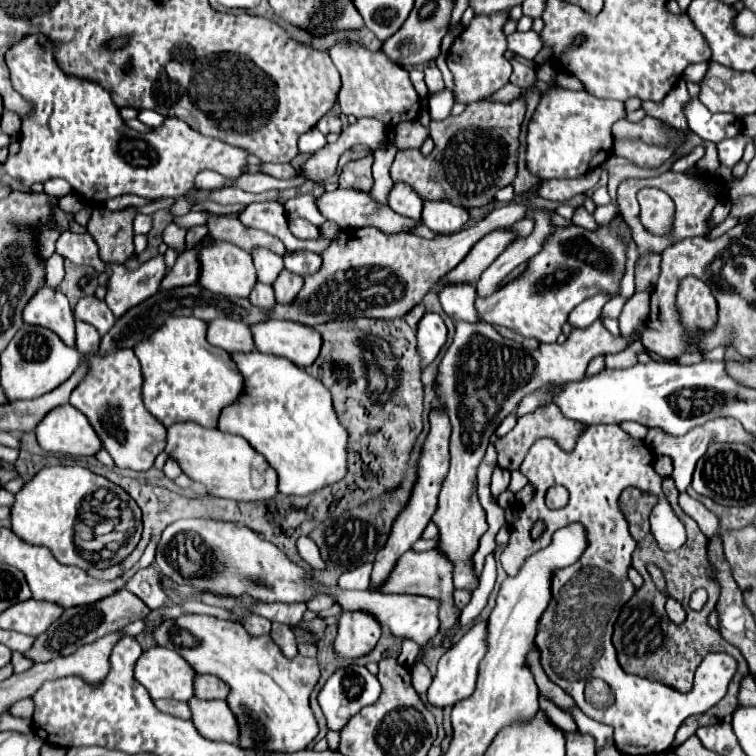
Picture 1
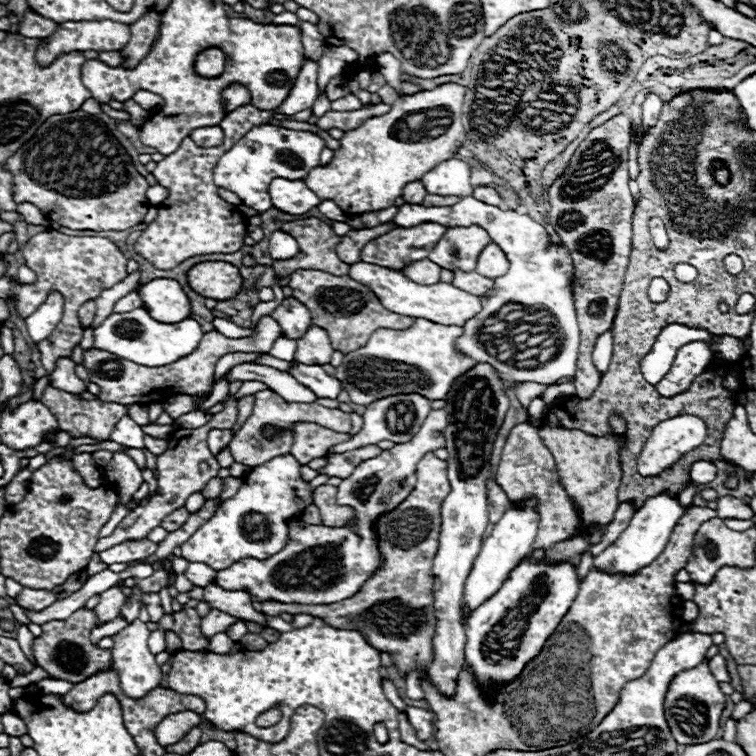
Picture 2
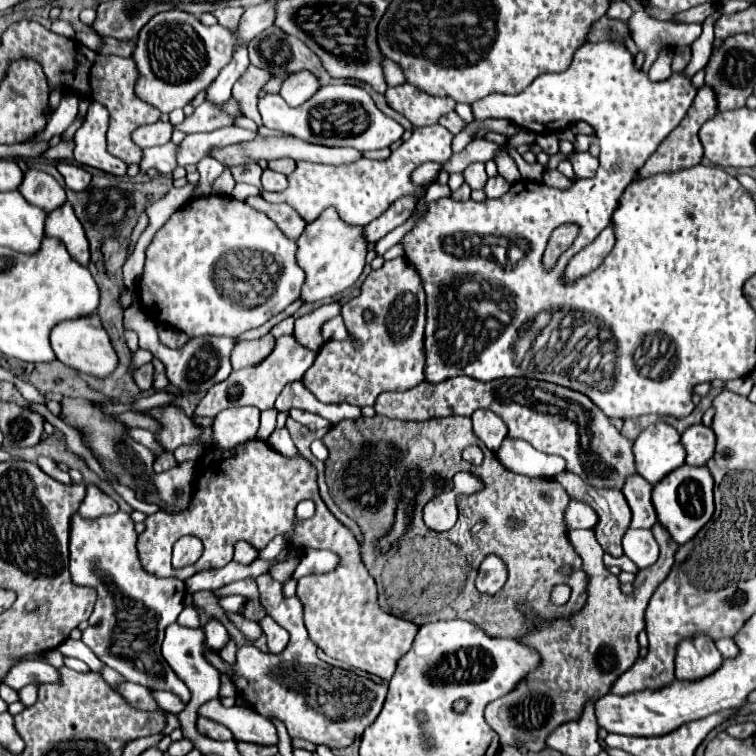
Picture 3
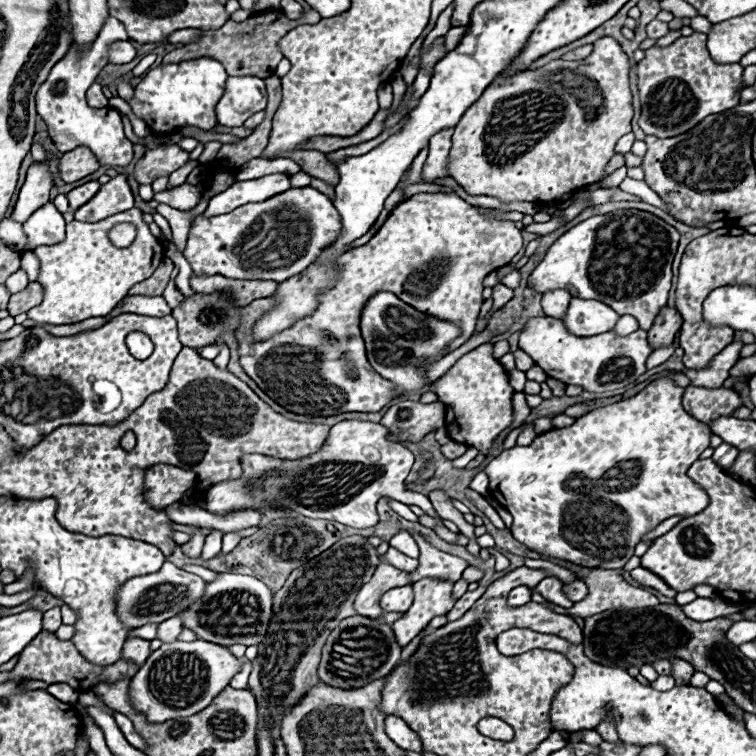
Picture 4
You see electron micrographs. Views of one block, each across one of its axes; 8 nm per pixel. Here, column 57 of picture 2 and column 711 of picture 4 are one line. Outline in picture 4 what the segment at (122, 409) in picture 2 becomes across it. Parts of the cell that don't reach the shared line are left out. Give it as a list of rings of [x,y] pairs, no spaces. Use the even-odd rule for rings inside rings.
[[[688,386],[684,396],[684,410],[690,412],[696,420],[708,424],[718,416],[730,416],[738,406],[742,406],[740,396],[730,388],[700,388]]]

